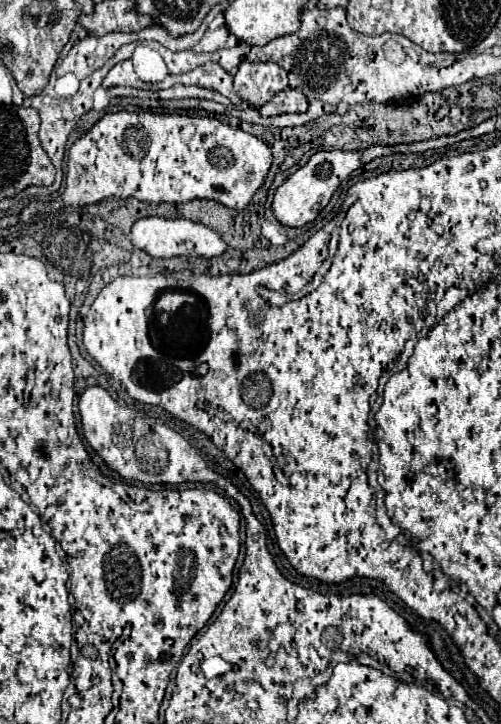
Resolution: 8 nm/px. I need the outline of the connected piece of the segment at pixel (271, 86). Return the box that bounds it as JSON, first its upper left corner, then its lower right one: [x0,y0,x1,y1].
[234,62,288,108]

